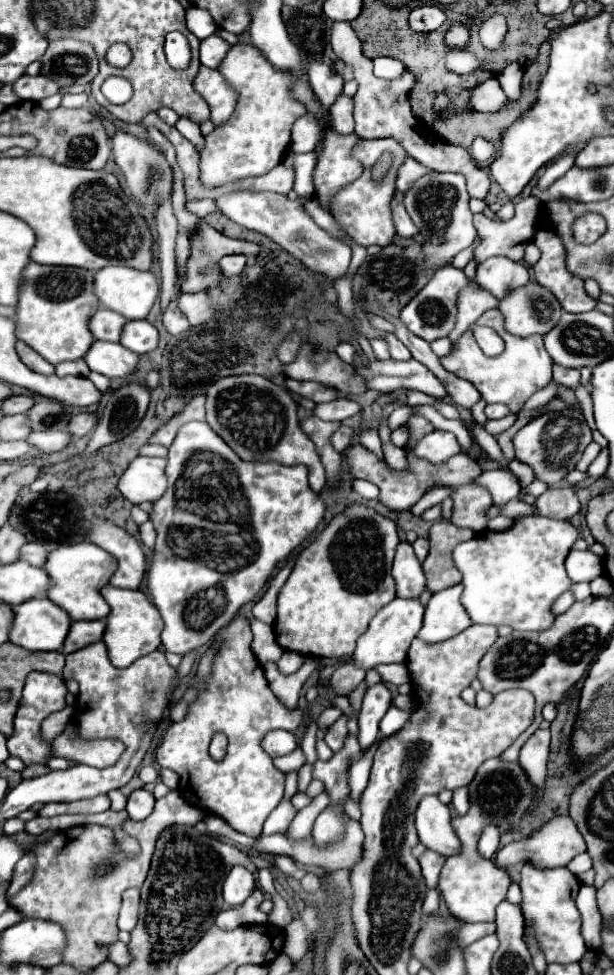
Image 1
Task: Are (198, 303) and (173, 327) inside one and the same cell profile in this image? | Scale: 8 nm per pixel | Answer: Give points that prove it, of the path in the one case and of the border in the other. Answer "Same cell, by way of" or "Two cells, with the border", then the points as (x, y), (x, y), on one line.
Two cells, with the border (176, 300), (177, 308), (183, 314), (185, 314), (191, 326)

